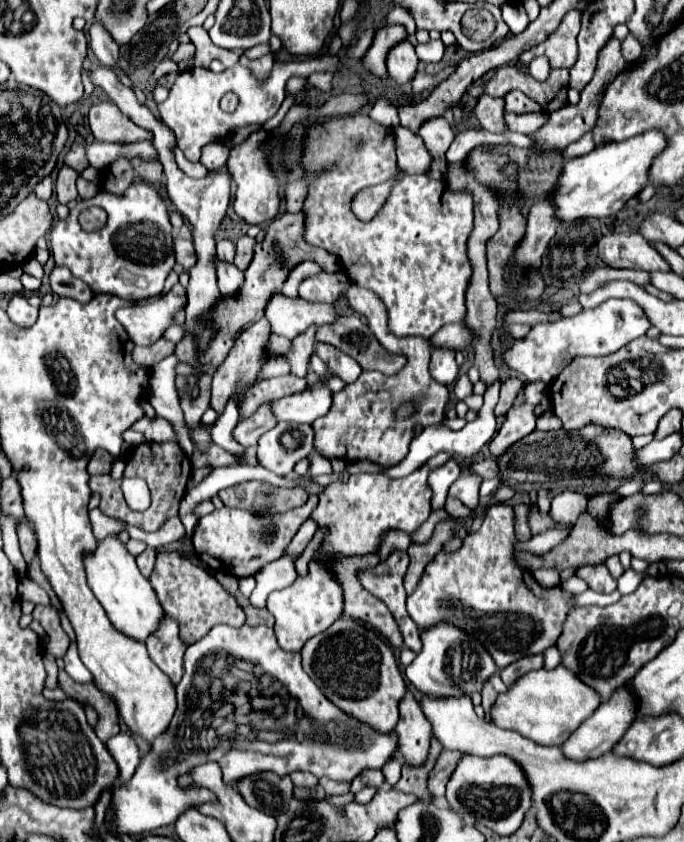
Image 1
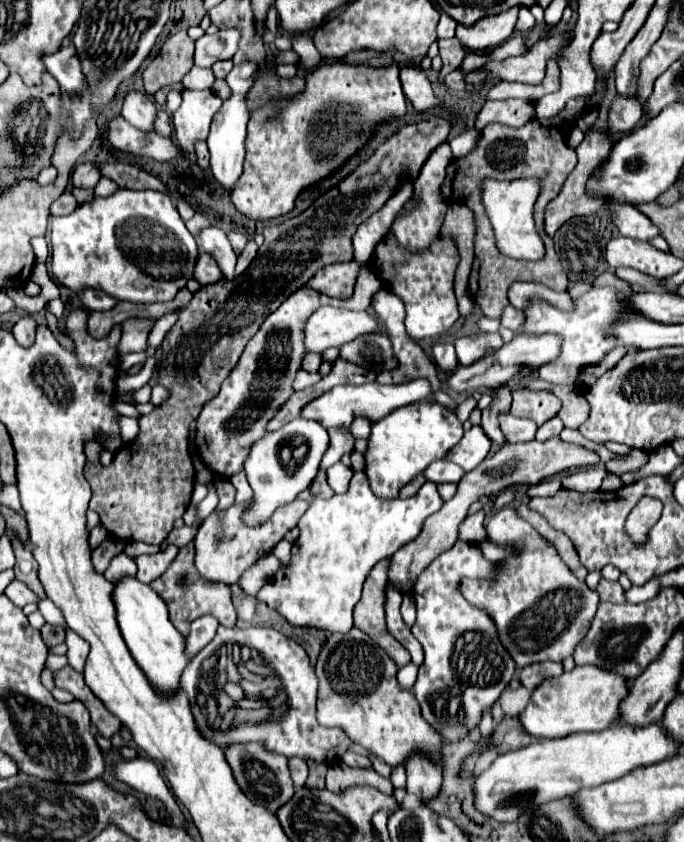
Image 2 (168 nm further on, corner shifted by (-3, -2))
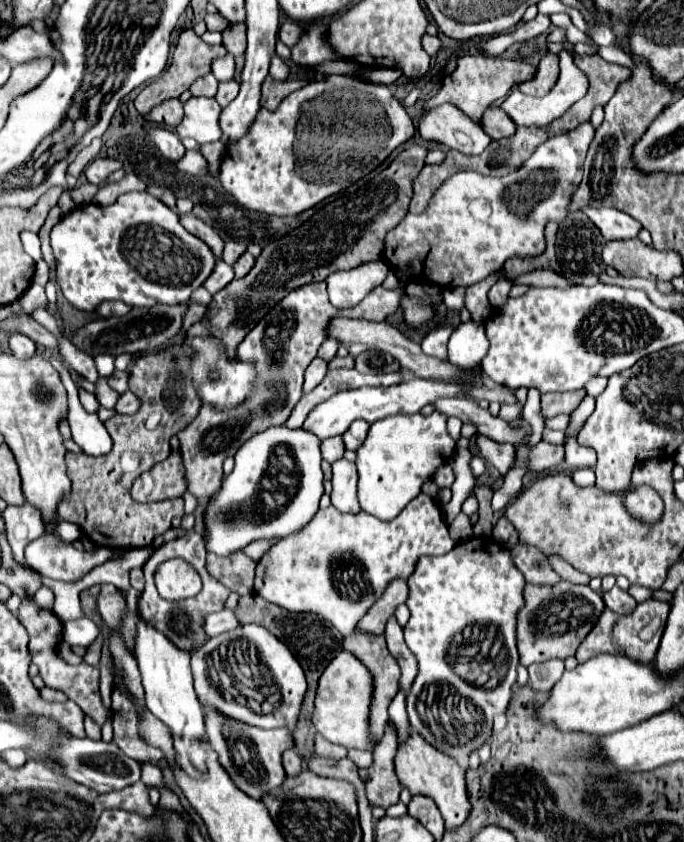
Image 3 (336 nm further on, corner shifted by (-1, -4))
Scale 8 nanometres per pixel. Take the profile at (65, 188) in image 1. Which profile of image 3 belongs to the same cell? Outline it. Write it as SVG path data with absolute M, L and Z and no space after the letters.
M96 158L96 160L92 160L92 162L86 166L84 176L86 176L88 182L100 186L100 184L102 184L102 182L112 174L112 172L116 172L116 170L120 170L120 168L122 168L122 164L120 164L118 160Z

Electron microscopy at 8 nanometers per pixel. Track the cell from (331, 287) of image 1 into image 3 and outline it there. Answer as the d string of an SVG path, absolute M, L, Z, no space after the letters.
M324 282L300 286L292 290L286 298L280 300L272 308L270 314L258 322L252 332L238 346L238 360L252 364L256 370L256 380L250 396L240 402L240 406L230 410L218 410L214 406L204 406L200 414L178 432L180 450L184 454L184 466L188 474L188 490L196 498L210 498L222 486L222 462L226 456L234 456L234 452L254 434L270 428L282 426L290 416L294 404L302 396L304 370L316 358L320 344L326 340L322 334L328 318L346 316L346 318L364 318L372 322L386 320L388 314L400 308L400 296L404 290L386 290L376 286L360 304L354 308L336 308L330 304Z

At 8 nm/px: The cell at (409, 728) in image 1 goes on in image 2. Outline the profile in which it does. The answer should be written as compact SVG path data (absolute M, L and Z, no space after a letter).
M412 756L406 762L408 786L406 790L414 794L422 804L434 800L442 786L442 768L422 756Z

